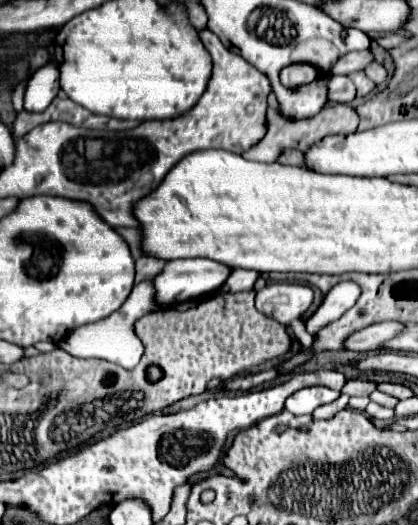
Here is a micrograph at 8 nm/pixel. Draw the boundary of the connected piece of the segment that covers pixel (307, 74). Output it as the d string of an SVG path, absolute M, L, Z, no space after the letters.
M296 63L296 65L288 65L282 69L280 79L286 87L300 87L300 85L308 85L312 81L316 81L318 77L318 69L306 63Z

